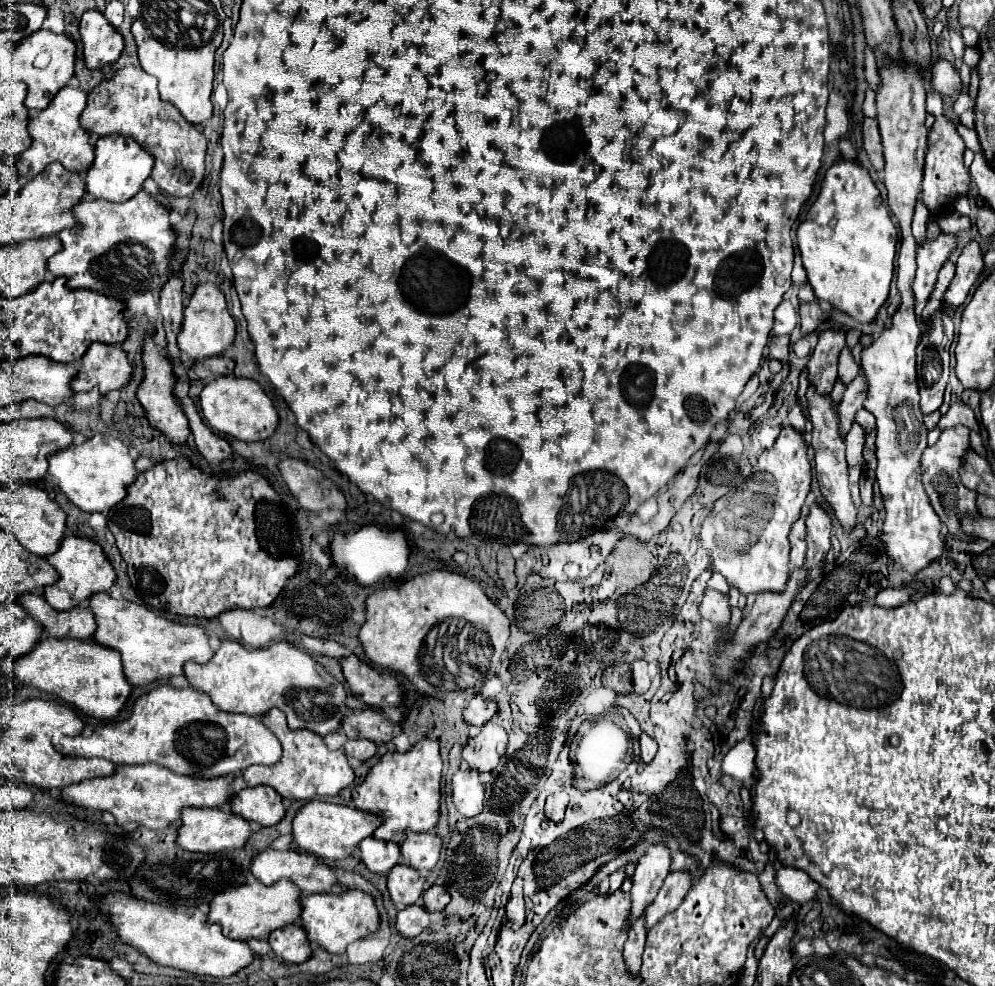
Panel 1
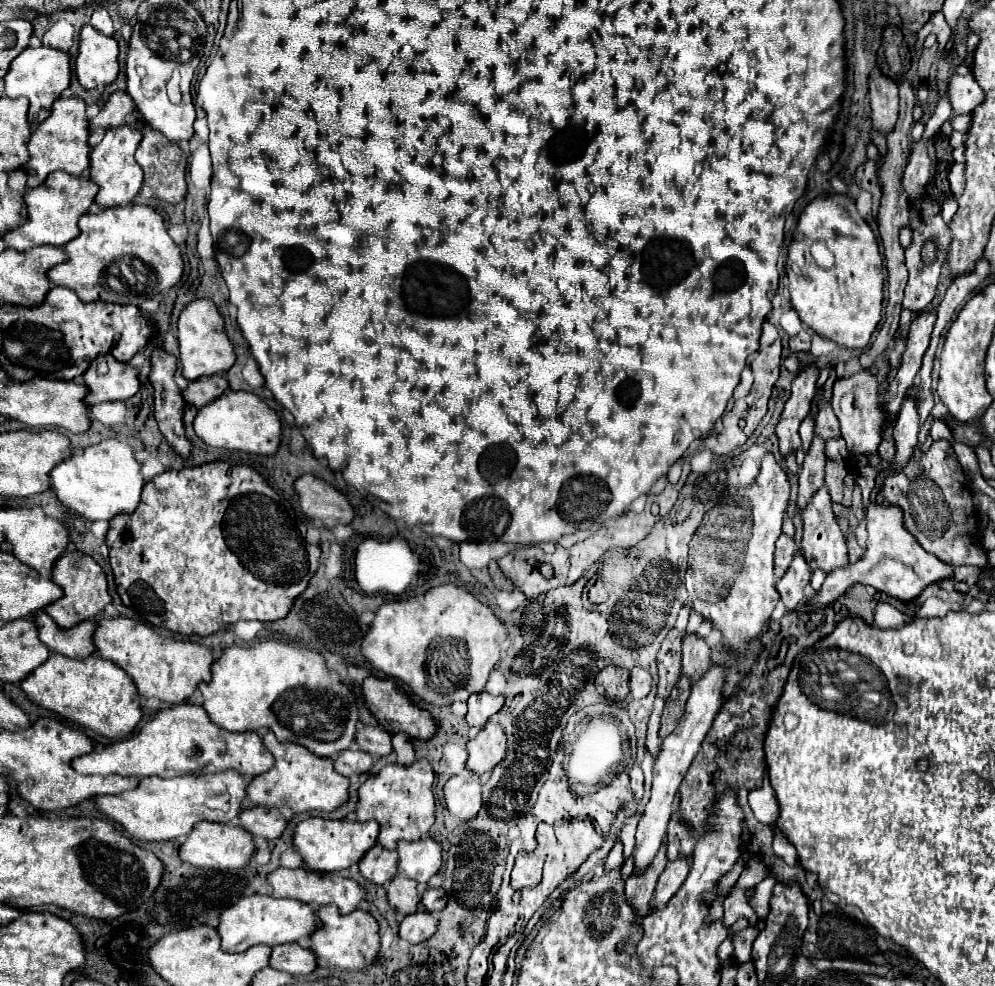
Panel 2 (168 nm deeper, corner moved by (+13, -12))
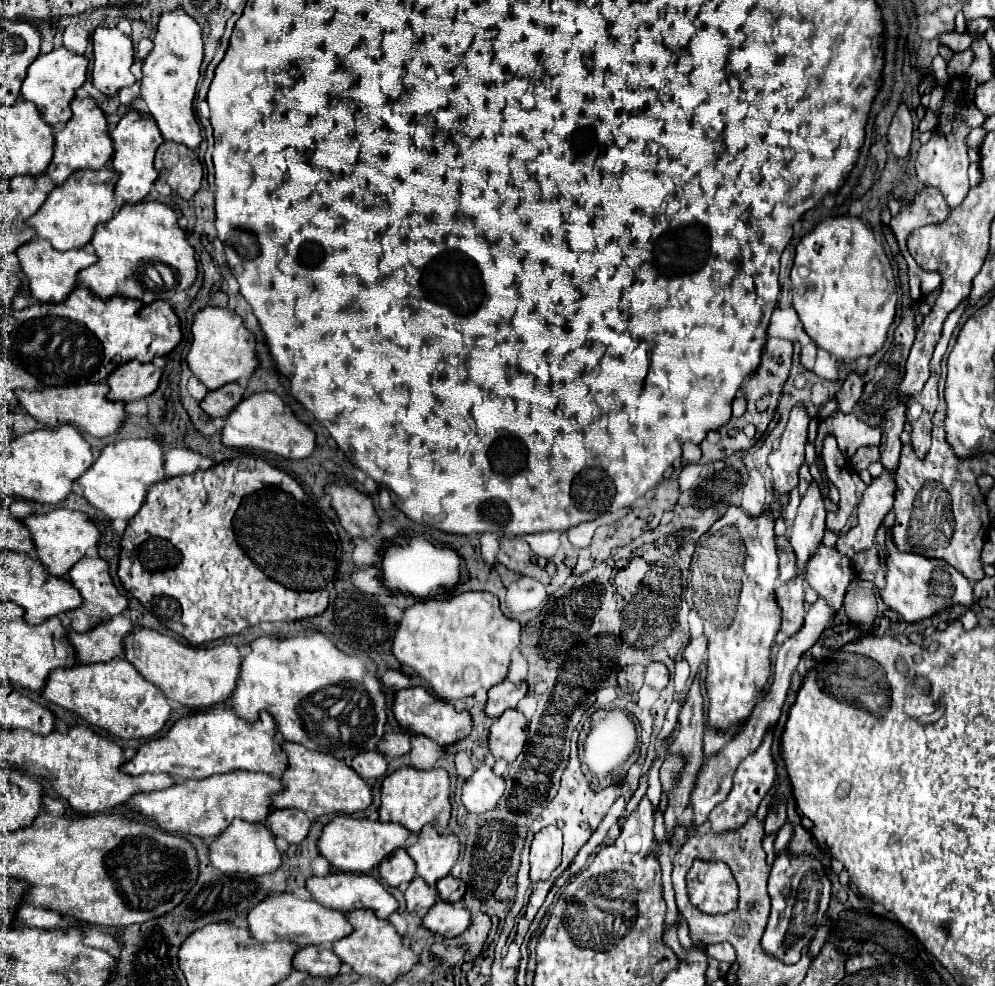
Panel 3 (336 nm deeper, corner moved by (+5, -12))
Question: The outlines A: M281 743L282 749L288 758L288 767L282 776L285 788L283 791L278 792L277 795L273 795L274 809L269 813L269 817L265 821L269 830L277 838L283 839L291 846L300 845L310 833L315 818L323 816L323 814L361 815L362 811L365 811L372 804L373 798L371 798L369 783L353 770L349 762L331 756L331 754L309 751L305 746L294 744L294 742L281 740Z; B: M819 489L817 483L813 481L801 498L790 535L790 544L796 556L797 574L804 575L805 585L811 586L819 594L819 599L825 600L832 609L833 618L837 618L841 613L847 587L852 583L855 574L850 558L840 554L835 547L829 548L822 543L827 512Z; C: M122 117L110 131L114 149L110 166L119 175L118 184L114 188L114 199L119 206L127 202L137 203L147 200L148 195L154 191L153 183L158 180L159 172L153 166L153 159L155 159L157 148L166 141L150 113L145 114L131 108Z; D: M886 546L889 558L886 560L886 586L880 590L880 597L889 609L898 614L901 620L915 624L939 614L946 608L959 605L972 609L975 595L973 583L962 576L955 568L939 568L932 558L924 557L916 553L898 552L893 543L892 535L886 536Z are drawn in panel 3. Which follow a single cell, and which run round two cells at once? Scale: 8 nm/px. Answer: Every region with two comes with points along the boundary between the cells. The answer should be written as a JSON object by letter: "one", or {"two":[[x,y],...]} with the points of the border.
{"A":{"two":[[274,809],[284,807],[296,808],[314,818]]},"B":{"two":[[822,543],[805,563],[803,573]]},"C":"one","D":"one"}

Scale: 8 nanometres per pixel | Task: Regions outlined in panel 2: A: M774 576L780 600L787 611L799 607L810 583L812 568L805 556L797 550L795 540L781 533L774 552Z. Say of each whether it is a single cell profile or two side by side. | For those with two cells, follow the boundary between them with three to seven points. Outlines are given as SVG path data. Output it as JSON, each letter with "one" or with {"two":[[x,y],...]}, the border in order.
{"A":{"two":[[796,549],[788,567],[776,581]]}}

